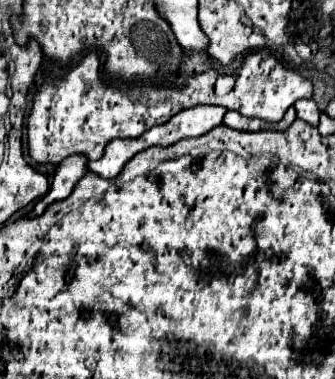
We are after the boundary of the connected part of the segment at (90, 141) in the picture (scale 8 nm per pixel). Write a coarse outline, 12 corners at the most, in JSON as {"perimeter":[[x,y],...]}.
{"perimeter":[[88,53],[34,95],[36,163],[102,159],[162,123],[134,93],[100,83]]}

